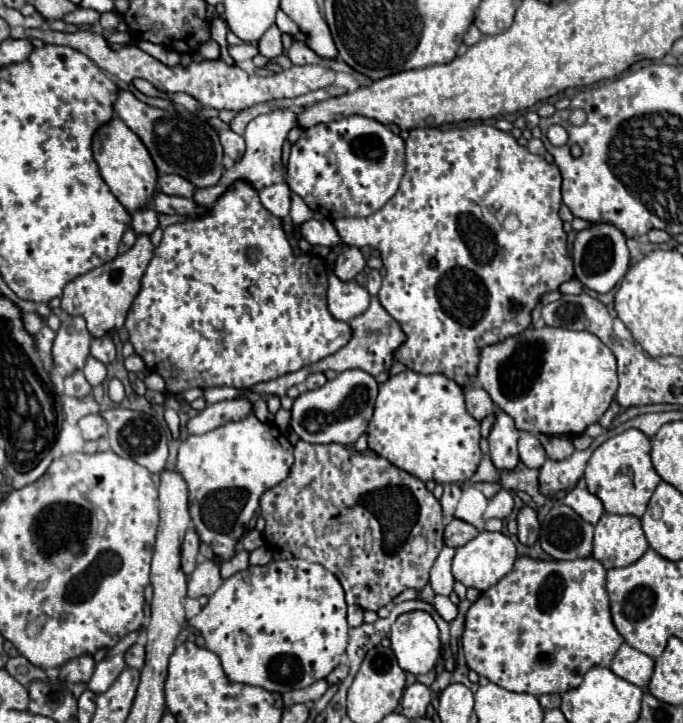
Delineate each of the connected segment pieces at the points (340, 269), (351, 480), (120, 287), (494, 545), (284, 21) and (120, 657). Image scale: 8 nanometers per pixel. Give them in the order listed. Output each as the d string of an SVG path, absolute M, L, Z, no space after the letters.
M344 245L342 253L336 257L336 267L334 267L334 273L338 277L342 277L344 281L350 281L354 279L362 269L364 269L366 261L364 261L364 255L358 247L348 247Z
M300 439L294 445L294 463L290 467L288 477L282 483L278 483L272 489L268 489L268 491L262 493L262 497L260 497L260 515L266 521L266 527L264 527L264 533L262 535L264 535L264 541L266 541L268 547L272 547L272 549L286 549L294 557L320 563L322 567L326 567L328 571L332 571L338 577L338 581L342 583L342 587L346 591L346 603L348 605L358 605L358 607L370 609L370 611L378 611L380 607L392 603L394 597L398 597L406 589L422 589L428 583L428 573L430 573L432 563L436 561L440 549L444 547L444 541L442 541L444 515L442 515L442 509L440 509L438 499L432 495L432 491L426 489L426 483L420 481L418 477L414 477L414 475L398 469L396 465L392 465L388 459L380 457L372 449L366 449L366 451L360 453L360 451L356 451L350 445L338 445L338 443L312 445L312 443L306 443L306 441Z
M138 235L138 241L126 253L116 255L112 261L72 279L64 287L64 295L60 299L62 309L70 315L82 315L94 337L102 337L102 333L106 333L108 329L120 329L134 297L138 295L142 273L146 271L146 265L150 263L152 255L154 245L150 241L150 235Z
M480 531L478 537L456 549L452 561L452 575L466 587L486 591L490 585L496 585L512 569L514 561L516 561L516 545L508 535L500 531Z
M280 9L278 11L278 15L276 15L276 25L278 25L278 29L280 31L284 31L284 33L288 33L290 37L294 37L294 39L300 39L300 41L304 41L306 39L306 35L304 33L298 33L298 27L294 25L294 21Z
M130 633L126 635L122 641L118 641L118 645L114 645L108 655L96 665L94 669L94 675L92 679L88 681L88 689L96 695L104 693L112 683L114 683L114 677L118 677L118 673L122 673L122 669L126 667L124 663L124 653L130 645L136 643L136 637L138 633Z

